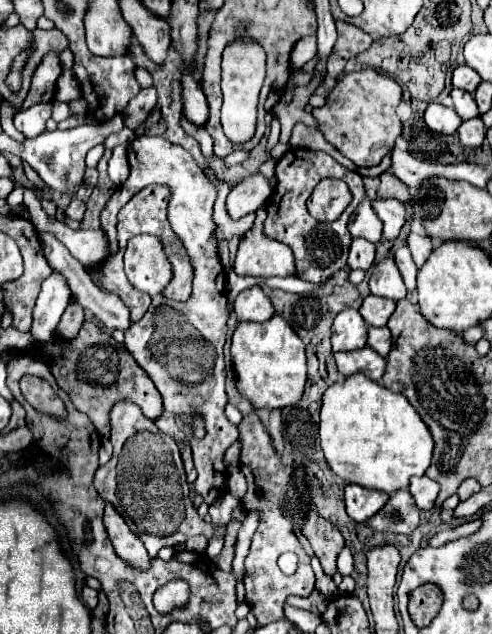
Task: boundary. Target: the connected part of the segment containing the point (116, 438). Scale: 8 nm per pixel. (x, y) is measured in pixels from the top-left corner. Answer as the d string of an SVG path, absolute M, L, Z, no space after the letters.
M117 401L111 409L111 445L113 457L95 473L95 489L99 495L113 503L133 533L139 533L149 557L165 545L185 543L193 535L213 537L213 533L227 535L227 527L205 523L199 519L197 509L189 499L189 483L183 471L183 461L177 443L161 433L157 425L141 413L131 401Z

